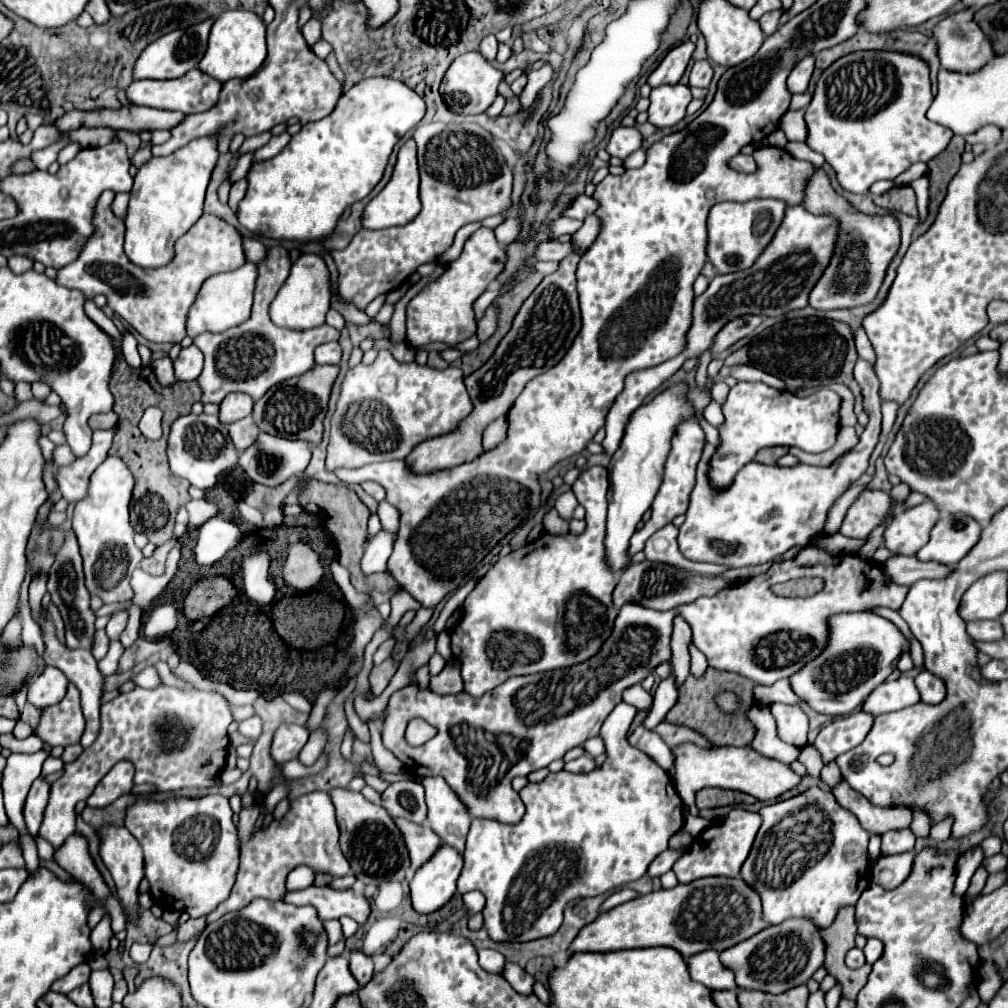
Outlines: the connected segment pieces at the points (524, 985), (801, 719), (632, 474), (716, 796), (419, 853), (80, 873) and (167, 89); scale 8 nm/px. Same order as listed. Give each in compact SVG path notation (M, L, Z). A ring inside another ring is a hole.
M506 961L504 969L502 969L502 977L512 985L512 989L516 989L518 993L532 993L532 985L534 985L534 977L528 975L518 963Z
M770 703L770 711L778 723L778 737L794 747L806 745L808 735L808 717L798 705Z
M680 383L670 389L666 389L662 395L654 397L650 403L638 407L634 415L630 417L626 425L624 439L620 443L620 449L612 457L608 471L610 471L610 501L608 501L608 519L606 519L606 537L604 537L604 563L610 567L610 571L618 577L628 565L628 545L630 537L636 531L636 525L640 523L642 515L650 509L656 489L660 487L660 475L664 473L664 461L668 457L668 447L672 433L676 431L678 421L684 421L684 417L692 417L692 405L688 405L686 393L690 389Z
M702 789L696 793L696 807L698 809L710 809L710 807L724 807L724 805L750 805L756 803L754 797L748 797L746 793L738 791L724 791L724 789Z
M394 817L394 823L402 831L412 869L418 869L422 861L428 861L428 857L432 857L432 853L436 851L436 845L440 843L440 837L436 837L436 833L432 833L432 829L428 829L426 825L420 827L408 819Z
M78 831L72 833L64 845L60 845L60 849L54 849L54 861L74 879L80 879L84 885L88 885L98 899L106 899L110 895L110 889L106 887L88 853L88 839Z
M192 69L192 71L188 71L186 75L182 75L178 79L164 79L164 81L142 79L142 81L134 81L128 87L126 95L136 105L180 111L180 113L202 113L206 109L212 109L212 105L216 105L216 97L220 95L220 85L222 83L216 81L214 77L202 73L200 69Z

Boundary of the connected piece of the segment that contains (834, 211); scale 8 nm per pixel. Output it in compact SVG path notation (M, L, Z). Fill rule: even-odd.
M816 169L806 181L804 189L804 209L814 215L830 215L838 221L840 233L836 237L834 253L830 265L824 269L822 277L816 281L810 291L808 305L814 309L850 309L868 305L876 299L882 281L886 277L886 269L892 263L898 247L900 247L900 225L894 215L868 215L858 211L848 199L838 195L824 169Z

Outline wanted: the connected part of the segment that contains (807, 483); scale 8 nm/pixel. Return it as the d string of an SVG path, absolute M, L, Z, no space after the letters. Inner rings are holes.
M858 359L856 367L854 367L854 377L862 389L862 397L864 397L862 405L864 405L864 411L870 417L870 421L868 421L864 433L860 435L858 445L854 449L850 449L848 453L844 453L842 457L838 457L830 467L812 467L812 465L804 465L804 463L798 463L794 467L772 467L772 465L762 465L762 463L750 461L748 465L744 465L740 469L740 473L736 473L730 487L718 491L718 489L710 487L710 479L708 479L710 459L716 449L712 445L704 447L698 477L696 477L696 491L692 491L692 501L686 511L686 521L678 529L678 549L686 559L706 561L706 563L722 563L722 565L730 565L734 569L746 567L746 565L760 565L760 563L774 561L776 555L788 551L794 545L802 545L802 547L808 545L808 541L812 541L814 537L818 537L822 533L828 509L868 469L868 459L880 437L882 413L880 413L878 377L876 377L872 365L862 359Z

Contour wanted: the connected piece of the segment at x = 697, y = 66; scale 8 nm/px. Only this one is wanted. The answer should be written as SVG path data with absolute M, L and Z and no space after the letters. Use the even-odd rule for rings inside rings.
M696 61L690 71L690 87L708 87L712 81L712 67L708 61Z

